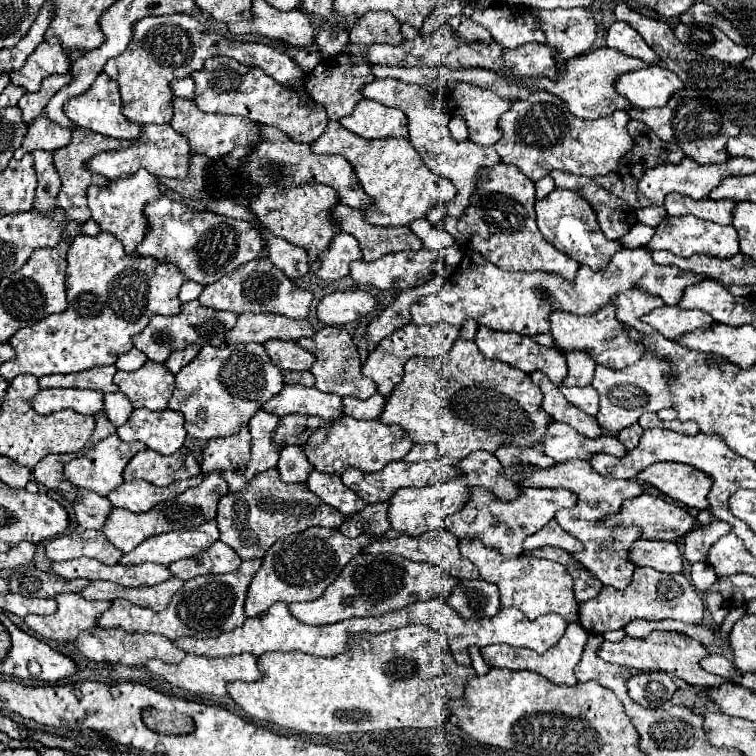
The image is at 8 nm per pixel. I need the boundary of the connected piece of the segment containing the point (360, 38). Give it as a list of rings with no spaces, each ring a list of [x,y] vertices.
[[[369,11],[363,17],[357,17],[349,41],[357,45],[373,45],[373,43],[389,43],[401,45],[405,39],[399,31],[401,23],[387,11]]]

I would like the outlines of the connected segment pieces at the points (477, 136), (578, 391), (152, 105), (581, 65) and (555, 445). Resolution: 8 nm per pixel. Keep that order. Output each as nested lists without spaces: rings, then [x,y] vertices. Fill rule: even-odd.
[[[453,83],[449,85],[454,93],[448,96],[448,108],[452,115],[461,115],[467,121],[469,127],[469,139],[475,141],[477,145],[495,145],[501,139],[501,129],[499,129],[499,117],[509,109],[509,105],[503,105],[499,97],[491,97],[485,89],[477,89],[469,83]]]
[[[593,385],[587,387],[561,387],[561,393],[565,395],[565,399],[573,405],[577,405],[579,409],[583,409],[589,415],[597,415],[599,409],[599,395],[595,391]]]
[[[173,13],[173,15],[141,19],[135,25],[135,33],[127,49],[121,55],[109,59],[103,71],[119,83],[121,99],[123,99],[123,115],[127,119],[139,123],[171,123],[173,117],[173,105],[171,105],[173,91],[169,87],[171,81],[201,71],[203,63],[211,57],[229,57],[229,59],[237,59],[239,63],[245,63],[247,67],[259,67],[267,71],[281,85],[291,85],[299,77],[303,77],[297,65],[283,51],[263,43],[229,41],[205,29],[189,13]]]
[[[599,47],[595,51],[589,51],[585,55],[579,55],[571,61],[567,61],[567,71],[559,73],[555,81],[537,79],[537,87],[541,91],[549,91],[549,93],[561,97],[575,117],[599,119],[599,117],[611,115],[615,109],[623,109],[623,111],[633,109],[631,101],[627,101],[623,95],[617,93],[615,81],[617,81],[617,77],[643,69],[643,67],[647,67],[647,63],[641,59],[631,59],[611,47]]]
[[[553,423],[547,429],[547,437],[543,441],[545,453],[553,457],[557,463],[565,463],[569,459],[589,459],[597,453],[625,457],[627,449],[613,435],[601,435],[599,439],[587,439],[565,423]]]

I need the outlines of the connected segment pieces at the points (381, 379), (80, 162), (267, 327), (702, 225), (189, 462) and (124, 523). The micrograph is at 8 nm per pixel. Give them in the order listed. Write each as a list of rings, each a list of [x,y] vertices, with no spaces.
[[[405,325],[403,329],[397,329],[391,337],[385,337],[367,357],[363,365],[363,375],[373,379],[377,383],[379,393],[389,397],[389,393],[395,389],[395,385],[403,379],[403,365],[411,357],[439,357],[449,353],[453,343],[459,337],[459,329],[451,329],[451,325],[431,325],[431,327],[419,327],[419,325]]]
[[[75,127],[73,129],[73,139],[69,145],[65,145],[63,149],[57,149],[53,153],[53,163],[55,163],[55,169],[57,173],[61,175],[61,191],[59,191],[59,207],[63,209],[67,221],[77,221],[77,223],[85,223],[89,221],[89,209],[87,209],[87,189],[91,185],[97,185],[97,187],[109,187],[109,179],[103,177],[103,175],[97,175],[93,171],[89,171],[85,165],[91,157],[95,157],[97,153],[103,153],[103,151],[115,151],[115,149],[127,149],[129,147],[129,141],[119,141],[119,139],[111,139],[111,137],[105,137],[105,135],[97,135],[93,133],[91,129],[83,129],[83,127]]]
[[[243,313],[231,333],[227,333],[227,343],[265,343],[269,339],[291,339],[313,337],[315,329],[309,321],[297,321],[283,315],[267,313]]]
[[[667,215],[655,227],[655,235],[647,243],[647,249],[649,251],[665,249],[665,251],[671,251],[673,255],[679,255],[679,257],[691,257],[695,253],[707,253],[713,257],[731,257],[731,255],[735,255],[735,251],[739,251],[739,245],[737,245],[735,229],[731,225],[715,225],[715,223],[701,221],[691,215],[683,215],[683,217]]]
[[[183,447],[179,453],[173,453],[173,455],[159,455],[151,449],[139,451],[129,461],[123,473],[125,473],[123,475],[125,481],[143,479],[153,485],[165,487],[165,485],[171,485],[173,481],[195,477],[201,473],[201,469],[193,453],[187,447]]]
[[[211,473],[211,477],[205,477],[201,485],[187,489],[185,493],[173,497],[171,501],[159,503],[151,513],[131,513],[125,509],[115,509],[111,511],[111,517],[107,519],[107,525],[103,529],[103,533],[107,535],[107,539],[121,549],[123,553],[133,551],[139,543],[143,543],[145,539],[153,537],[153,535],[161,535],[167,531],[175,531],[175,529],[189,529],[189,527],[199,527],[207,521],[213,521],[217,515],[217,503],[219,499],[227,493],[227,483],[221,477],[221,473]]]

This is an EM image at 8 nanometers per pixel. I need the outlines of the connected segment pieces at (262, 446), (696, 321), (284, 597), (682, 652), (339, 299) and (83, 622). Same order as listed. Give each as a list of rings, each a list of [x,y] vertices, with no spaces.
[[[263,409],[251,418],[249,432],[251,434],[251,456],[244,475],[250,481],[257,474],[277,466],[279,453],[283,451],[283,443],[273,441],[272,432],[279,427],[276,415],[267,413]]]
[[[663,305],[653,309],[649,315],[643,317],[645,323],[655,327],[663,337],[667,339],[679,339],[685,333],[697,331],[697,329],[709,329],[715,321],[709,313],[703,311],[687,311],[679,305]]]
[[[311,527],[303,533],[297,535],[289,535],[283,541],[277,541],[273,547],[269,547],[269,551],[263,557],[263,565],[261,569],[255,573],[251,585],[249,585],[249,593],[245,599],[245,613],[247,617],[257,617],[263,611],[267,611],[273,603],[283,601],[283,603],[295,603],[295,601],[315,601],[319,599],[325,589],[335,581],[335,577],[341,573],[341,569],[363,551],[363,547],[371,545],[373,539],[377,537],[369,537],[369,535],[361,535],[361,537],[345,537],[341,531],[337,529],[325,529],[325,527]]]
[[[653,631],[645,639],[633,639],[633,637],[623,637],[619,643],[612,643],[604,640],[598,651],[599,657],[609,663],[617,663],[621,667],[637,669],[637,671],[665,671],[669,675],[675,675],[691,685],[699,687],[719,687],[723,683],[731,683],[729,679],[723,679],[719,675],[707,673],[699,663],[701,659],[709,657],[709,649],[703,647],[699,641],[693,637],[687,637],[683,633],[665,633],[665,631]]]
[[[337,291],[321,299],[321,303],[317,305],[317,317],[325,325],[347,325],[357,321],[359,317],[367,317],[369,313],[375,311],[375,307],[377,307],[377,299],[367,291]]]
[[[61,593],[55,597],[59,609],[55,615],[27,615],[25,623],[41,639],[75,641],[79,633],[99,627],[99,617],[111,607],[111,601],[87,601],[79,593]]]

